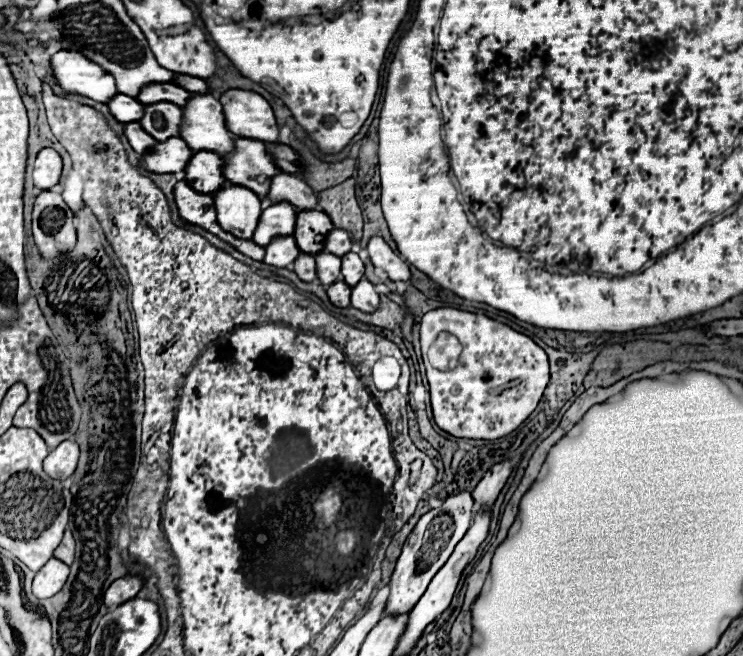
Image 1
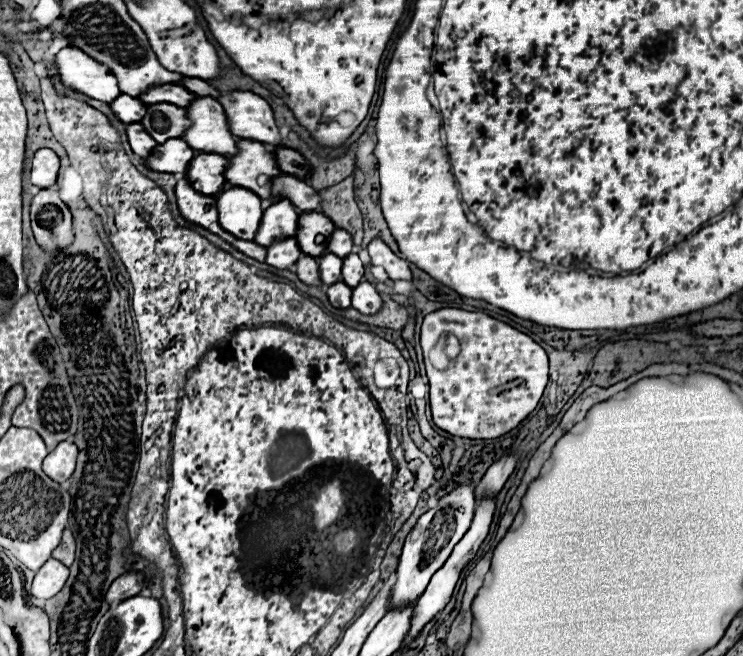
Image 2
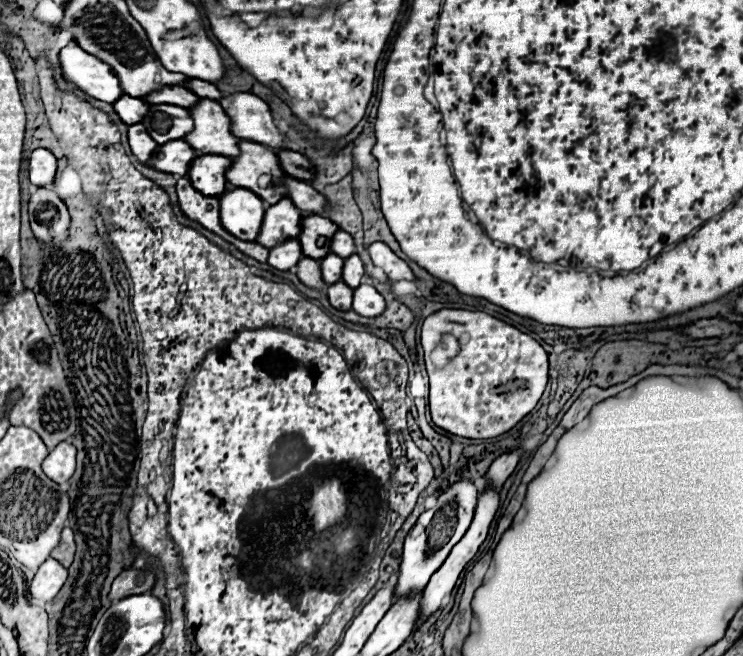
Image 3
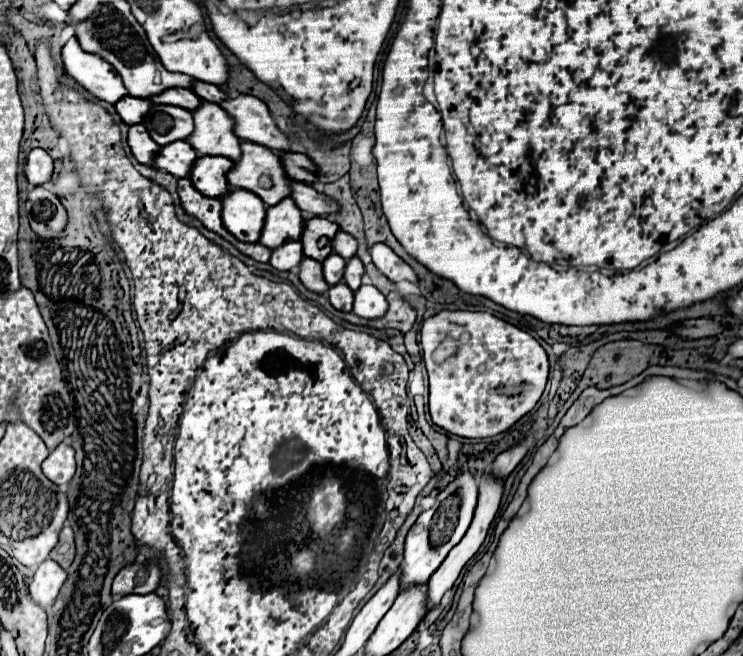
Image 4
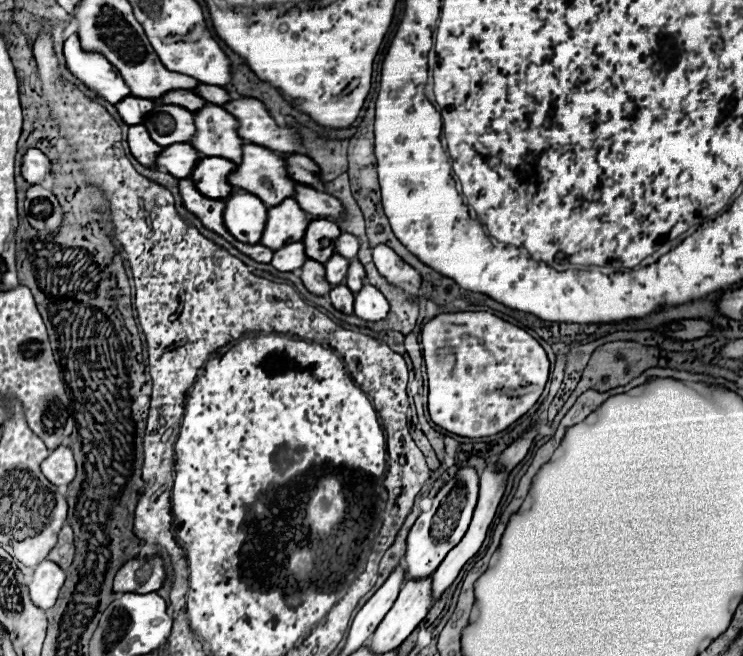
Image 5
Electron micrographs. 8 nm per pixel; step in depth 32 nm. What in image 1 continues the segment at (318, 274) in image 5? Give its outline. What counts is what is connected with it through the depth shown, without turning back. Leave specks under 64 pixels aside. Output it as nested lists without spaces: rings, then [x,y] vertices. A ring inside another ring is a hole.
[[[302,252],[302,254],[294,260],[294,272],[296,272],[296,274],[300,276],[300,280],[304,280],[304,282],[316,280],[316,262],[314,262],[314,256]]]

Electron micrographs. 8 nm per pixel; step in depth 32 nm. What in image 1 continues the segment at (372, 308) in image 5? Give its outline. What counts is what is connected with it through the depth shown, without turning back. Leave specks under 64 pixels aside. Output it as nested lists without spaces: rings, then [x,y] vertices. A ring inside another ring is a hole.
[[[362,278],[356,286],[352,286],[352,306],[362,312],[372,312],[380,304],[380,296],[374,290],[374,284],[366,278]]]

